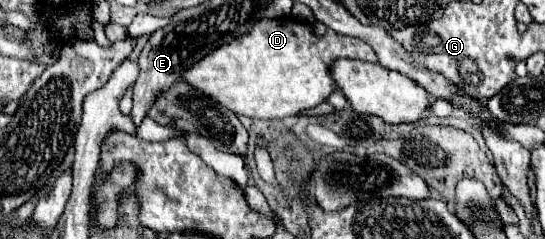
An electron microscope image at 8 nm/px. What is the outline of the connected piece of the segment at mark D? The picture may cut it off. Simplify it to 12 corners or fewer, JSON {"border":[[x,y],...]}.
{"border":[[295,19],[249,33],[183,75],[235,115],[283,119],[337,91],[363,39]]}

